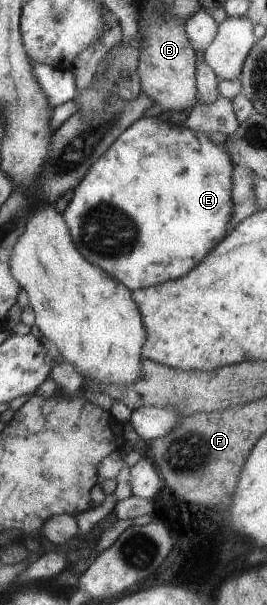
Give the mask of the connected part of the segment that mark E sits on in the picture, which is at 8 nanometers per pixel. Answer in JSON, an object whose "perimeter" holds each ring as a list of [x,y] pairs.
{"perimeter":[[[142,116],[88,168],[74,189],[74,197],[64,209],[74,245],[82,257],[130,291],[180,279],[202,262],[231,230],[234,166],[226,145],[214,143],[207,133],[174,125],[160,116]]]}

